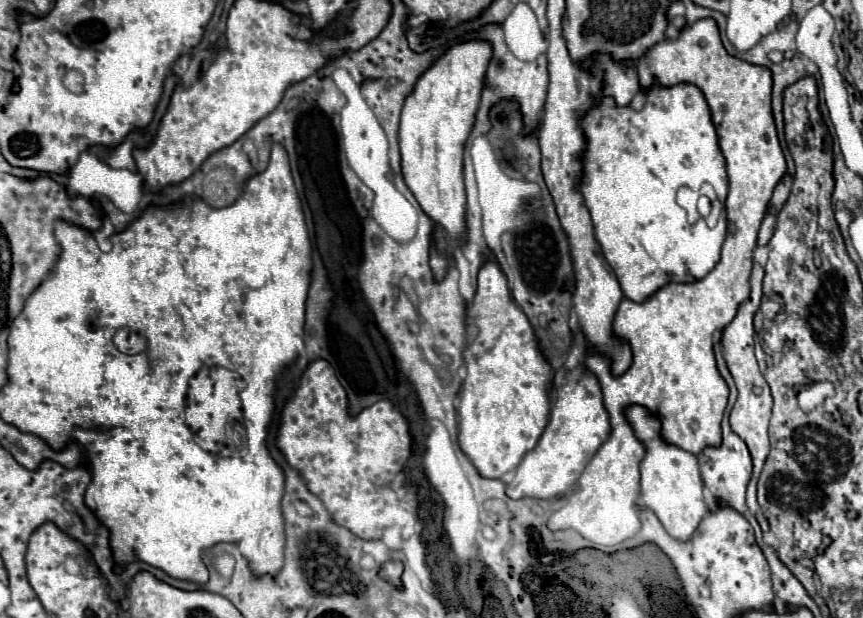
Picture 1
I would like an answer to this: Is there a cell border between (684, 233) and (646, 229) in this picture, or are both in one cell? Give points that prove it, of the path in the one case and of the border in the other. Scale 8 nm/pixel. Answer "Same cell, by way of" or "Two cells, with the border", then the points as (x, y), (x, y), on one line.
Same cell, by way of (665, 228)

